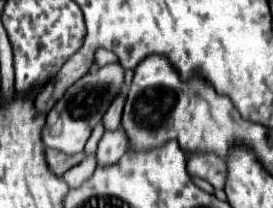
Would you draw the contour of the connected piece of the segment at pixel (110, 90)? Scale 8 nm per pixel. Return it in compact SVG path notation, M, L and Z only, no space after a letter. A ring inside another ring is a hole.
M117 62L101 66L101 68L91 68L85 76L81 76L73 86L65 90L65 94L51 108L47 116L47 126L43 130L45 146L57 148L65 154L83 152L83 146L87 138L91 136L91 130L95 128L95 124L101 122L113 98L117 98L123 92L123 82L125 82L125 70Z

